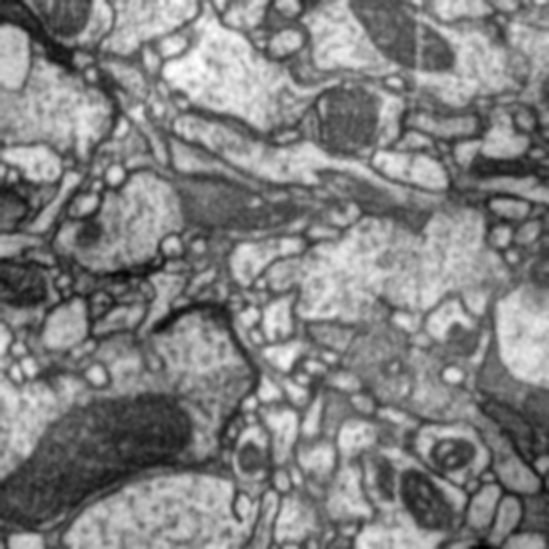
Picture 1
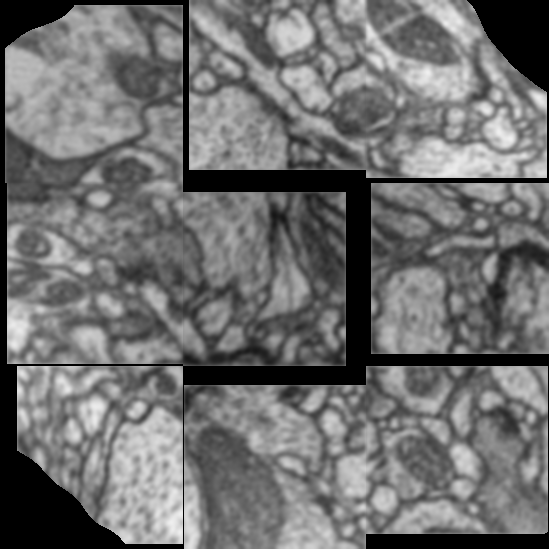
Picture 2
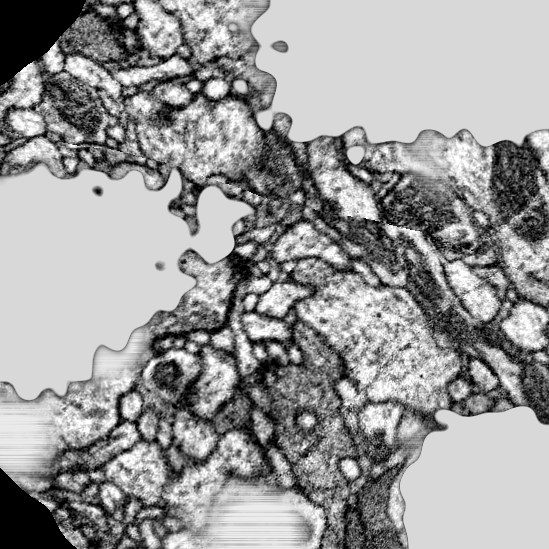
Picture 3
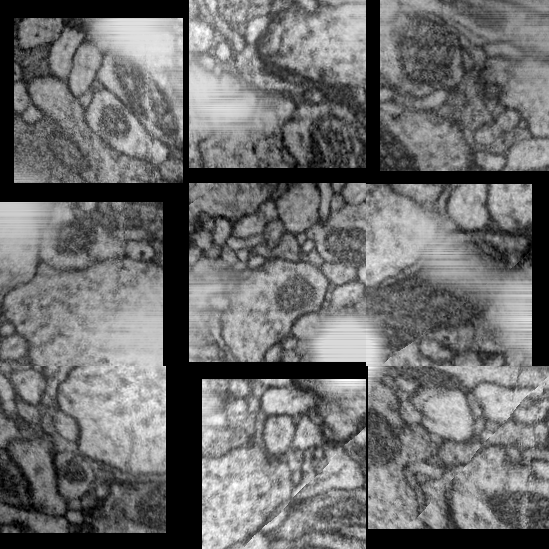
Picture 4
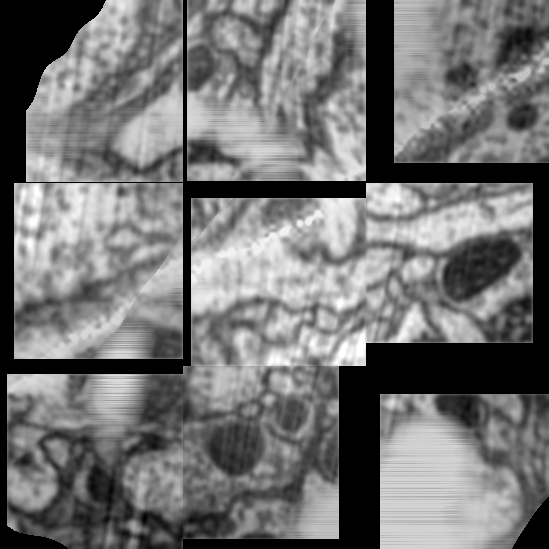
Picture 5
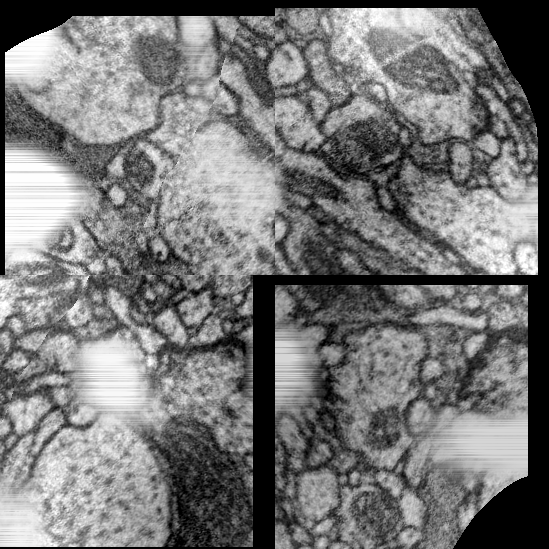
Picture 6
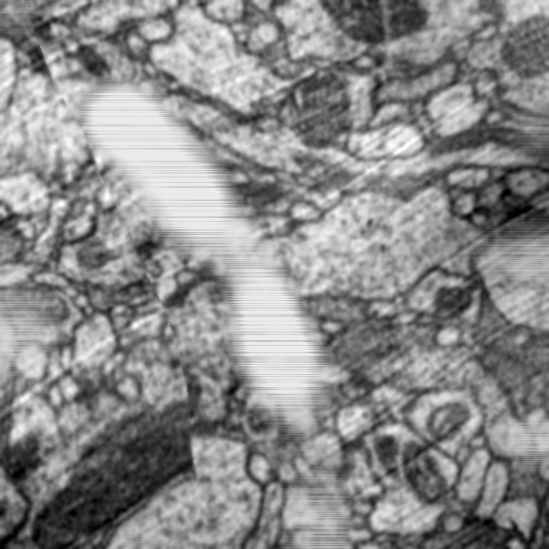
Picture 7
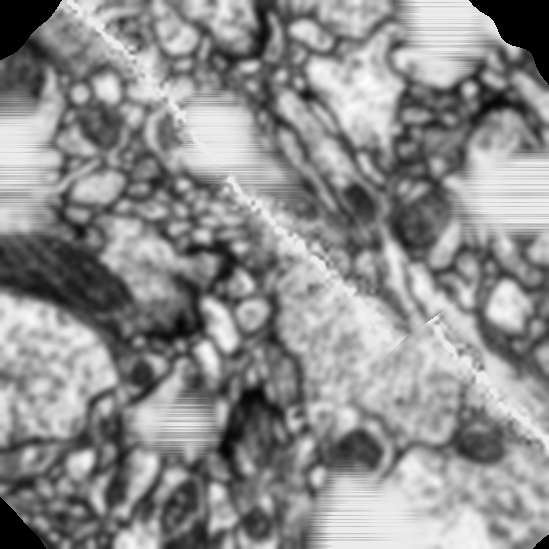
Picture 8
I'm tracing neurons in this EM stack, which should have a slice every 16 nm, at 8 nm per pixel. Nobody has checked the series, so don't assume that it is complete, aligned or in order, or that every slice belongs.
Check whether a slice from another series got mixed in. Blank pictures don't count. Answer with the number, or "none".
5

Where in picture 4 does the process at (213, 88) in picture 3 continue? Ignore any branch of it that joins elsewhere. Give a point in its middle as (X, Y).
(274, 356)

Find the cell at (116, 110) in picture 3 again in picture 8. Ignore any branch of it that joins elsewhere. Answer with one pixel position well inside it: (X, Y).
(133, 114)

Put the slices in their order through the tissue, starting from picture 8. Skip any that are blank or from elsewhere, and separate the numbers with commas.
8, 4, 2, 6, 7, 1, 3

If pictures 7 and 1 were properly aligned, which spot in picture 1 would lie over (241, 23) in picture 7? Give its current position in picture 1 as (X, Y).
(261, 29)

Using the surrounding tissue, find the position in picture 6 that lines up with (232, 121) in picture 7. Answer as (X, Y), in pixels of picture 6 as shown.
(406, 231)

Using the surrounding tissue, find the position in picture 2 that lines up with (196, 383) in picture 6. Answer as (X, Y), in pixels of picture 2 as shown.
(232, 397)

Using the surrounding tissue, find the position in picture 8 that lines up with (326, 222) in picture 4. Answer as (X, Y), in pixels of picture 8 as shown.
(95, 159)

